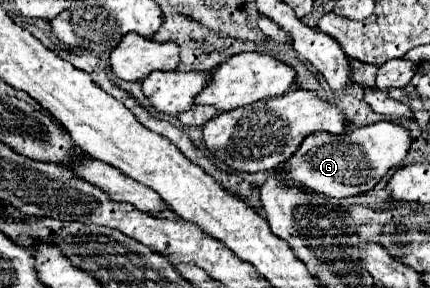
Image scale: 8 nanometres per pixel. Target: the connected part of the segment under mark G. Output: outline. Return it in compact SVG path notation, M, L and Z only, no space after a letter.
M377 122L339 136L315 132L307 136L299 150L287 160L287 172L291 174L293 182L297 186L303 184L305 190L321 192L331 198L357 196L375 188L375 184L379 184L383 176L405 158L409 146L409 130L393 122Z

